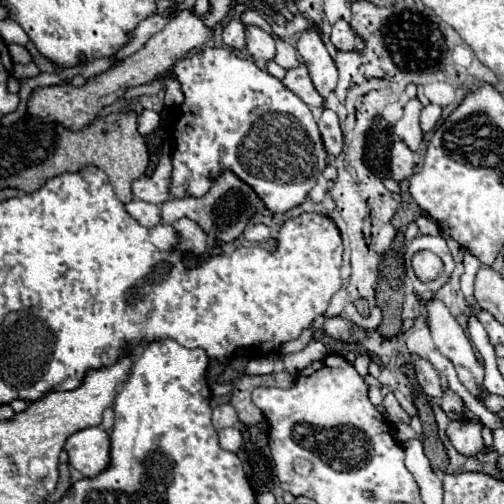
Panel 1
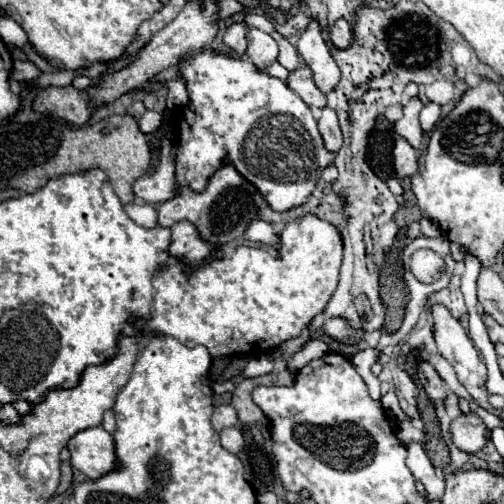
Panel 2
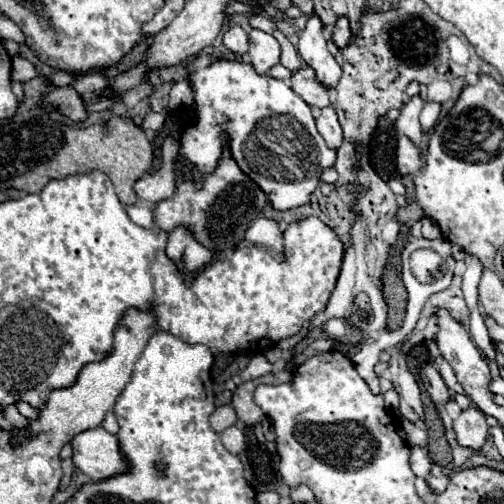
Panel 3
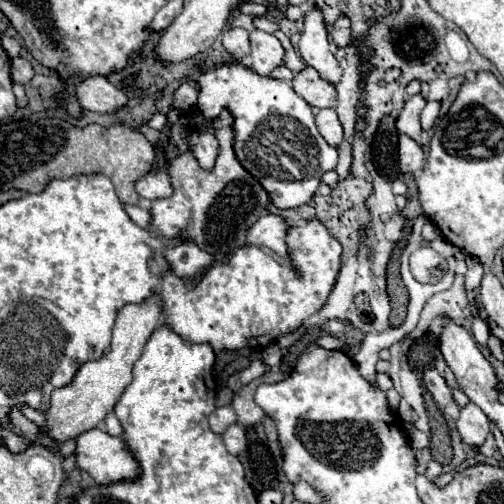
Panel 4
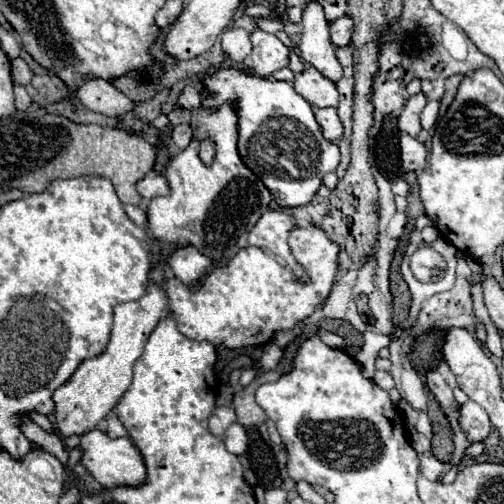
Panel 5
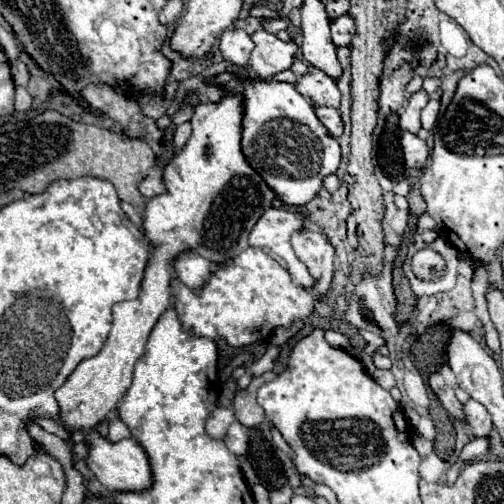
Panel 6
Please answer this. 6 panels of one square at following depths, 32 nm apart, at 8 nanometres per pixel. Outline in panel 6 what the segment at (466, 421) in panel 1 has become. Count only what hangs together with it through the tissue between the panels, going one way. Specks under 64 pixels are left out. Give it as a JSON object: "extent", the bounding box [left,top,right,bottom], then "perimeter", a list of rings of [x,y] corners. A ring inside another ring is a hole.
{"extent":[464,400,492,436],"perimeter":[[[468,400],[464,404],[464,412],[466,412],[466,422],[472,426],[474,436],[488,436],[492,432],[492,418],[488,414],[488,410],[476,402],[476,400]]]}

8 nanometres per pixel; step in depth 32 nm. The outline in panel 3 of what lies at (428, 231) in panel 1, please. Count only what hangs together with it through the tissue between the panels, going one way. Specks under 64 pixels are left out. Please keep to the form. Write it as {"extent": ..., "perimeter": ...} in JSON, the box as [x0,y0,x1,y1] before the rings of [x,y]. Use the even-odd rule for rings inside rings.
{"extent":[422,218,442,240],"perimeter":[[[424,218],[424,220],[422,220],[422,236],[432,240],[432,238],[442,236],[442,232],[440,232],[440,228],[438,228],[430,218]]]}

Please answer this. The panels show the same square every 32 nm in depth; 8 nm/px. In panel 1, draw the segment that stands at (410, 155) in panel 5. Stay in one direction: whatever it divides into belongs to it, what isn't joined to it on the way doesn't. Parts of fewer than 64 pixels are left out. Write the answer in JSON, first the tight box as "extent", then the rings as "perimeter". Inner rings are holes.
{"extent":[392,142,414,182],"perimeter":[[[394,142],[392,146],[392,178],[396,182],[404,180],[404,178],[410,178],[414,174],[414,152],[402,142]]]}

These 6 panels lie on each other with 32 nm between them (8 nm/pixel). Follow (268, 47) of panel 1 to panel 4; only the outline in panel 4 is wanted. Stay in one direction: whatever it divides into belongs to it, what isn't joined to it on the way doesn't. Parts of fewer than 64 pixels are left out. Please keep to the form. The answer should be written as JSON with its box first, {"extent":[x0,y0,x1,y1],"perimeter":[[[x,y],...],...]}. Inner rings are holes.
{"extent":[250,30,284,76],"perimeter":[[[254,30],[250,34],[250,42],[252,42],[252,52],[250,52],[250,68],[260,74],[260,76],[268,76],[274,68],[284,64],[284,48],[280,44],[280,40],[274,34],[266,34],[262,30]]]}

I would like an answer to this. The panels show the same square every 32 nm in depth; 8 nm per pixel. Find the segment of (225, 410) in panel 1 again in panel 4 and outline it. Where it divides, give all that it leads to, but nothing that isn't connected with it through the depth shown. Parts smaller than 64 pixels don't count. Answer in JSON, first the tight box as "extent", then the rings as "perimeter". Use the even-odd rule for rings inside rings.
{"extent":[208,406,236,434],"perimeter":[[[232,406],[216,408],[216,410],[210,414],[208,422],[210,422],[210,430],[212,430],[214,434],[222,434],[230,424],[236,424],[236,412],[234,412]]]}

